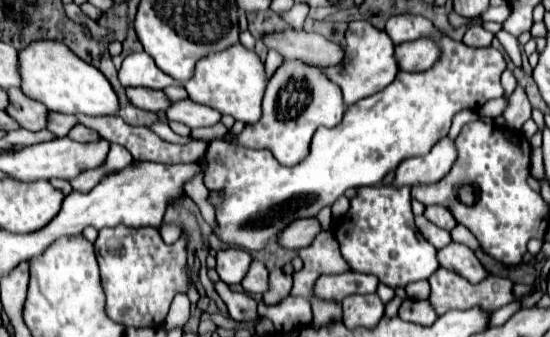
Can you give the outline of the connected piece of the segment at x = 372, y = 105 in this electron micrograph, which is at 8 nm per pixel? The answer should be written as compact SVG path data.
M388 19L386 33L392 41L414 41L420 37L430 37L440 47L440 59L430 67L430 71L422 73L400 73L396 79L372 97L360 99L344 111L342 121L328 129L318 127L316 135L312 137L310 155L294 167L280 165L268 149L246 149L242 145L234 145L228 141L210 141L204 161L204 183L212 191L222 191L226 195L224 203L216 209L218 227L214 233L228 245L238 245L250 251L262 249L266 243L276 241L278 233L294 219L314 217L326 205L332 205L346 189L364 187L364 185L378 185L386 173L394 171L404 159L426 155L440 137L446 137L452 117L462 109L478 109L486 101L504 97L504 89L500 85L500 75L506 69L506 61L496 47L468 47L462 41L454 41L446 35L426 35L430 29L426 19Z

